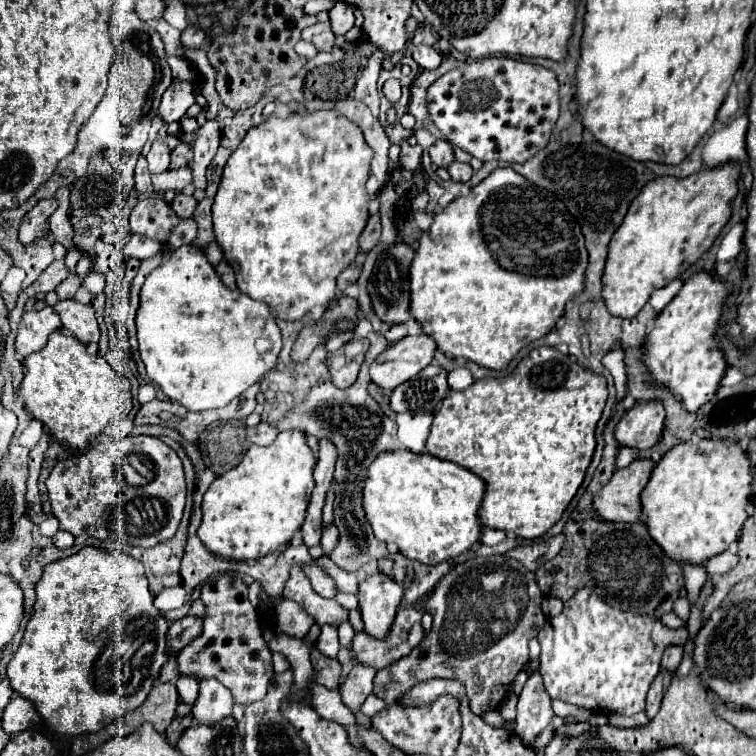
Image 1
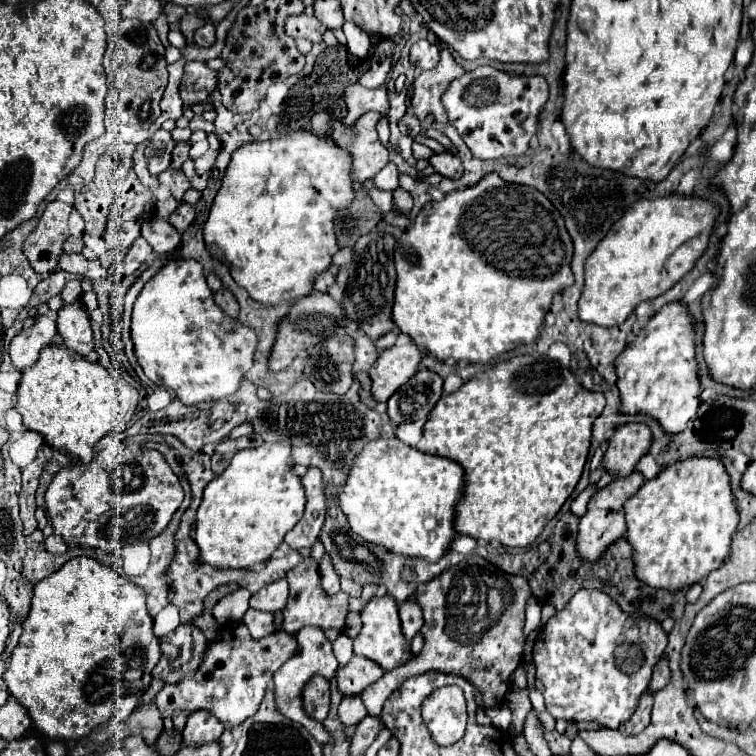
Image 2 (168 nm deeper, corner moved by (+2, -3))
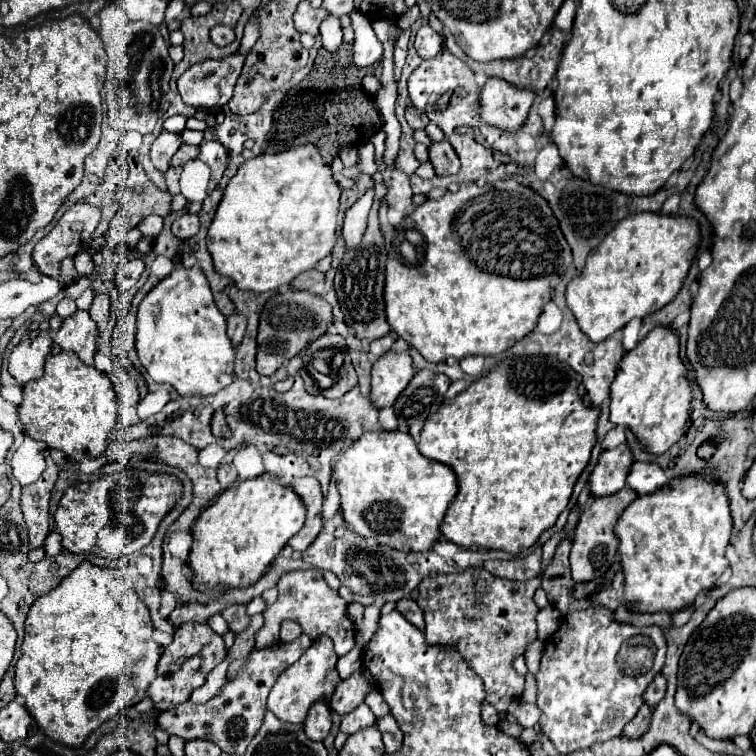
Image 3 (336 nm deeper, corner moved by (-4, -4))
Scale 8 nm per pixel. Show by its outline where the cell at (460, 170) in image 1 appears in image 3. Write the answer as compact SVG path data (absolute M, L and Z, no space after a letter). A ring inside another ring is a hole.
M448 140L432 144L428 148L428 154L430 154L430 162L432 162L438 176L450 176L460 170L460 160Z

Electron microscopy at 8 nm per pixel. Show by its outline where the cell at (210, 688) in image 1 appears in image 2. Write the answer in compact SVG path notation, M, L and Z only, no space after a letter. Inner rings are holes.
M194 711L188 715L182 735L186 745L202 745L220 739L222 733L224 733L224 725L220 719L216 719L208 711Z

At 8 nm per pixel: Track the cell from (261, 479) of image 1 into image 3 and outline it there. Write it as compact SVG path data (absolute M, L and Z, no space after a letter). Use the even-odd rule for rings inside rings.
M258 476L224 490L216 504L206 508L192 526L192 548L188 568L196 590L220 596L232 588L248 588L266 572L276 554L304 524L304 504L292 488L276 484L274 478Z

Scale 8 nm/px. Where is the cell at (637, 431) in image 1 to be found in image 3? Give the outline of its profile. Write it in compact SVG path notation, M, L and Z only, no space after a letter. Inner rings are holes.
M626 444L600 454L596 468L590 474L590 494L594 498L612 496L626 486L626 476L632 466L632 454Z

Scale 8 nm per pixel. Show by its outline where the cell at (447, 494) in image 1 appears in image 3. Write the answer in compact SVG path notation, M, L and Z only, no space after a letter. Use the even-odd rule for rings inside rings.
M376 430L362 434L334 464L334 482L340 492L340 506L346 524L350 524L362 538L374 538L378 544L404 550L430 550L438 540L440 522L458 492L456 474L442 462L424 458L410 434L400 430Z

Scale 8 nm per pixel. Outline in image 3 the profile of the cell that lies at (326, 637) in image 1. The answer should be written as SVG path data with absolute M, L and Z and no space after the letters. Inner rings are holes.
M320 636L318 640L314 640L314 644L300 656L300 660L288 666L288 670L284 670L284 674L280 674L280 678L272 686L268 694L268 710L282 722L302 724L310 706L318 700L326 700L336 690L340 682L340 676L336 672L336 660L338 654L334 652L332 640L328 636Z

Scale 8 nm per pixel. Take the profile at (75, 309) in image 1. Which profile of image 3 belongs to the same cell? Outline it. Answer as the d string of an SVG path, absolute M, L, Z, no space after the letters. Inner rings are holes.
M76 310L62 322L54 344L66 352L76 352L82 362L92 366L96 354L96 322L86 310Z

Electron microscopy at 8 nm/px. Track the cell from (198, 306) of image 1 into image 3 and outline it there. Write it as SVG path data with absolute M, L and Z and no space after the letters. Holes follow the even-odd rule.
M176 268L170 276L160 280L138 306L138 332L136 352L142 366L148 370L152 380L170 384L180 396L204 396L216 394L232 382L234 348L226 338L226 318L220 314L206 276L198 268Z

